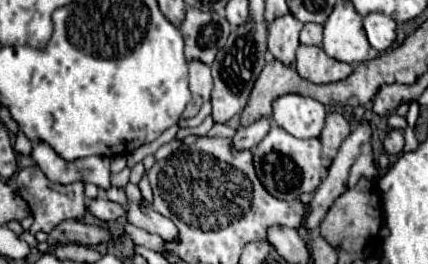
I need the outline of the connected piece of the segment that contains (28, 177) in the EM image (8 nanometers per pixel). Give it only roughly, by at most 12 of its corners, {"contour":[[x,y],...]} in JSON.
{"contour":[[38,166],[16,186],[32,208],[32,234],[82,218],[82,182],[50,182]]}

